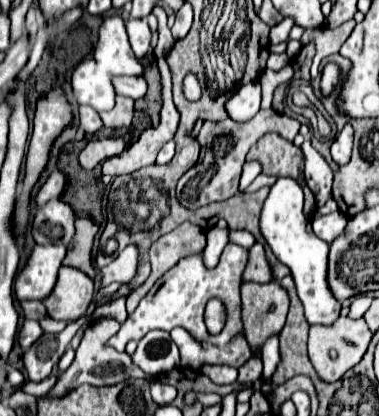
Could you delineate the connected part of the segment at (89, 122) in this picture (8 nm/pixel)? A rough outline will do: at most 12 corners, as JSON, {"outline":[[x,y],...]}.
{"outline":[[79,107],[79,121],[87,133],[103,127],[93,107]]}

